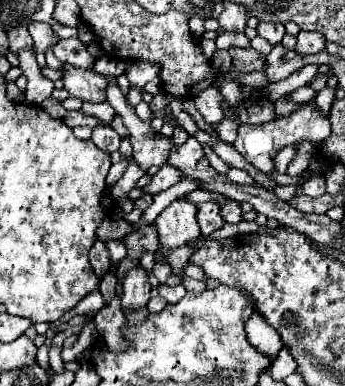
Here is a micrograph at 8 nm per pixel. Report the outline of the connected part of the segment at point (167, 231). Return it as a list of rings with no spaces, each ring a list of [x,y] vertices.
[[[176,199],[156,217],[156,227],[160,231],[160,245],[168,251],[182,247],[200,237],[200,227],[196,223],[196,205],[186,199]]]

